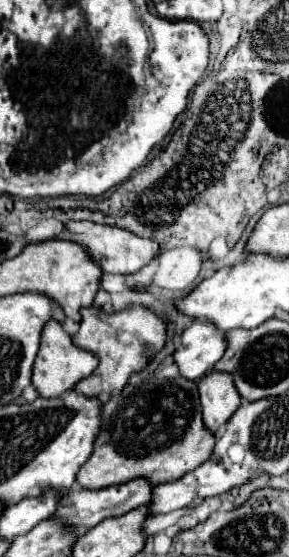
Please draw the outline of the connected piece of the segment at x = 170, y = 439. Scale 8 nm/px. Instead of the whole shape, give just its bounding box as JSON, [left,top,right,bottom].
[76,377,214,489]

